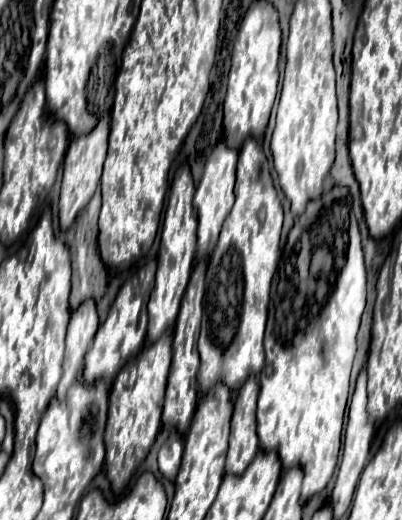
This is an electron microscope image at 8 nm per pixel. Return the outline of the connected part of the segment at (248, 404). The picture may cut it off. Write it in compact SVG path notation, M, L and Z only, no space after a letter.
M251 376L245 382L245 386L239 390L239 396L235 400L225 474L237 474L237 476L243 474L247 470L247 466L253 462L255 454L259 452L259 440L257 440L257 432L255 432L255 428L257 428L257 422L255 422L257 394L259 394L259 384L257 384L255 376Z

